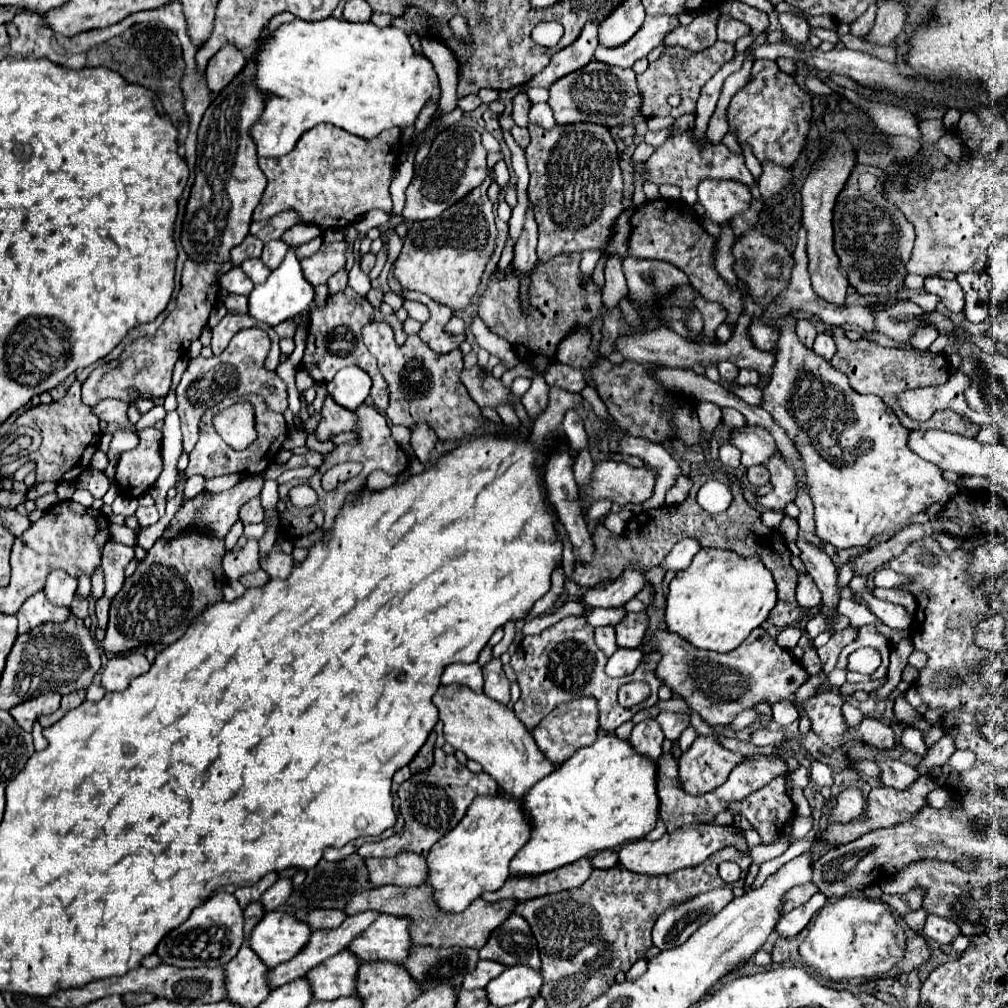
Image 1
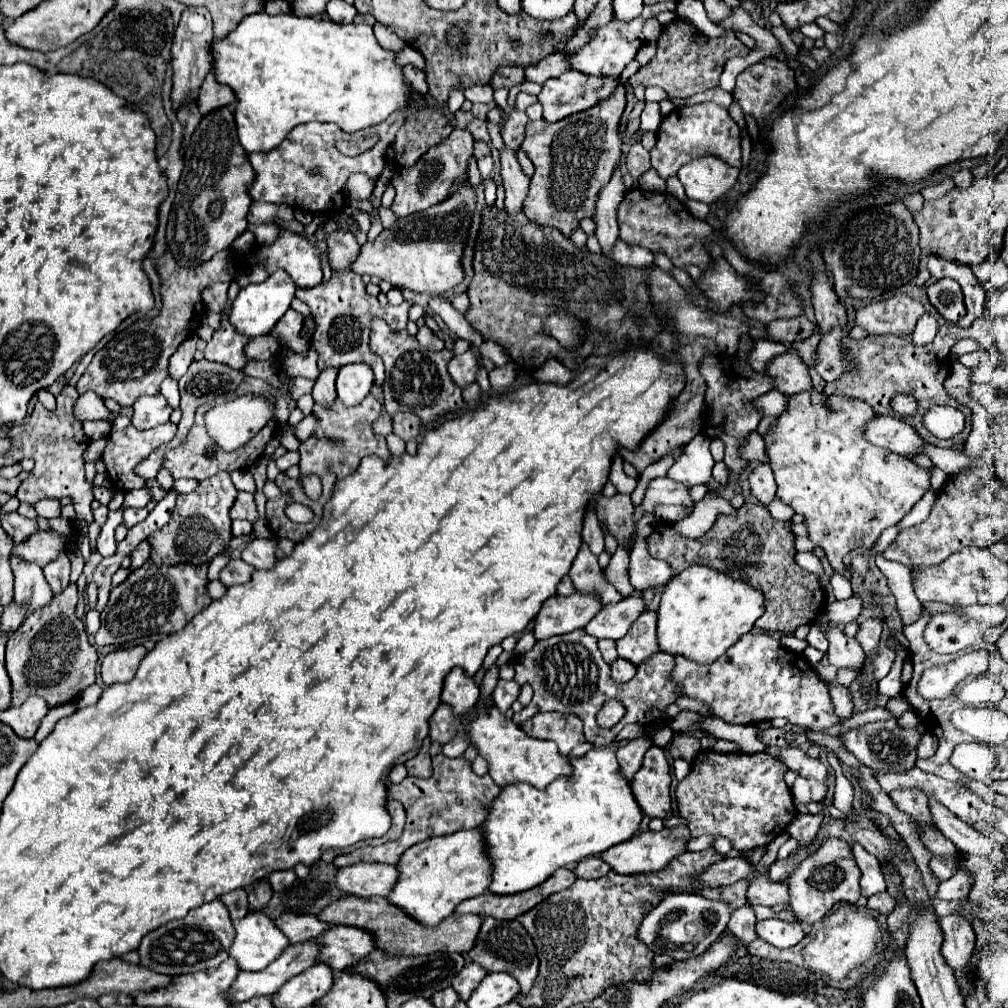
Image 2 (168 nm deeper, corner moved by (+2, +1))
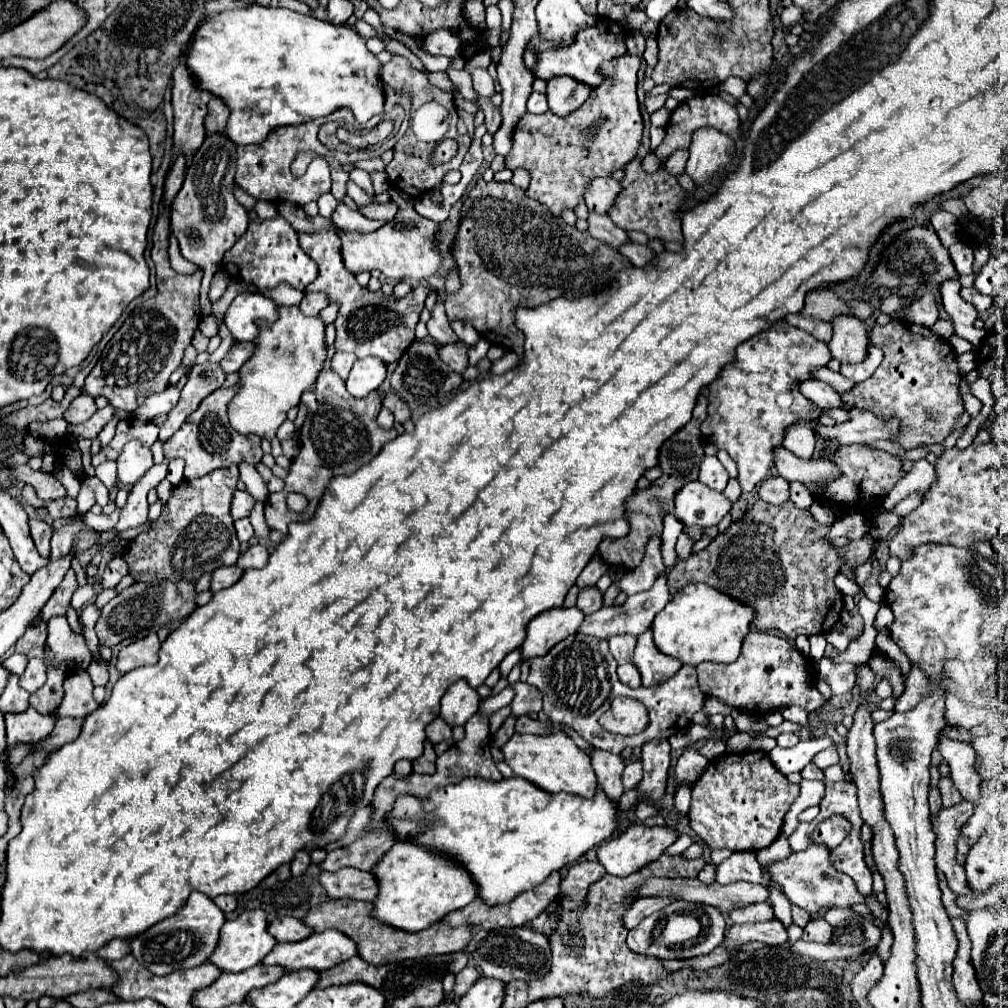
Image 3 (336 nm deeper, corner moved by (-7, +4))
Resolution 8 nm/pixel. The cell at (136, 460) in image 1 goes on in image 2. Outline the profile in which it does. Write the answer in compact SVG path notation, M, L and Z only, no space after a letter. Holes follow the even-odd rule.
M165 422L165 424L159 424L155 428L149 428L149 430L137 430L133 424L127 426L125 430L121 432L111 432L107 436L107 448L103 452L103 460L105 460L105 466L107 466L107 472L113 480L113 484L121 490L135 490L135 488L143 488L145 486L145 478L141 478L139 474L135 474L135 468L151 454L155 452L159 446L167 444L173 440L177 432L177 424L173 422Z

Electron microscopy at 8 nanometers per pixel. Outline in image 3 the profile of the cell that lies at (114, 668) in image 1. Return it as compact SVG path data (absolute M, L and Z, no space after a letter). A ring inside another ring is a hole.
M150 633L144 639L138 639L128 647L124 647L118 655L116 667L120 673L126 673L142 665L154 665L158 661L158 651L160 651L160 639L156 633Z

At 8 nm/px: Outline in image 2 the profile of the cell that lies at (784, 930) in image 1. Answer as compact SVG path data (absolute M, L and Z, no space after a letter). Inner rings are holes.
M771 918L771 920L761 920L755 926L759 938L767 940L769 944L777 946L777 948L791 948L797 942L803 940L805 930L801 926L801 920L795 918L791 922L779 920L779 918Z

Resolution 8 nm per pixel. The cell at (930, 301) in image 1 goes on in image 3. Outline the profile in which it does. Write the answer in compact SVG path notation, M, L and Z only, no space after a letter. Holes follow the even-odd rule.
M930 293L916 299L910 305L910 309L906 309L906 315L904 315L904 321L926 325L926 327L932 327L936 323L936 319L938 319L938 309L936 309L934 295L930 295Z

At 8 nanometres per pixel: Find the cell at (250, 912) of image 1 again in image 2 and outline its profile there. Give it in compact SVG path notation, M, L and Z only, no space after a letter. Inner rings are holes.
M261 880L257 882L251 892L249 892L249 910L261 910L267 906L267 902L271 900L271 888L269 888L269 882L267 880Z

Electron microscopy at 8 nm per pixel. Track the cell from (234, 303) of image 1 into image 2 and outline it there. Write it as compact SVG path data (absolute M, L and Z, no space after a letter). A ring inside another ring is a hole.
M211 284L209 288L205 288L203 292L205 306L213 312L221 312L227 306L227 288L229 284Z

